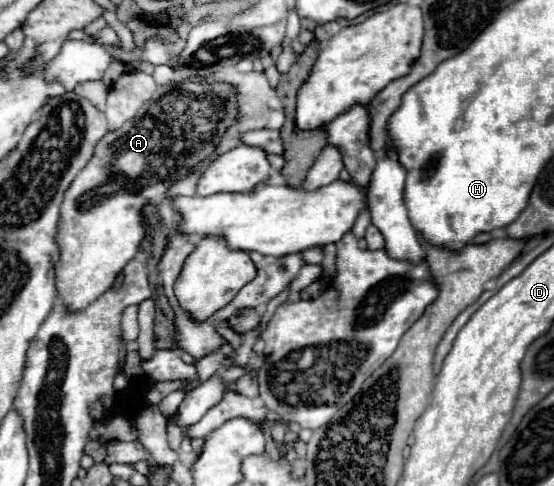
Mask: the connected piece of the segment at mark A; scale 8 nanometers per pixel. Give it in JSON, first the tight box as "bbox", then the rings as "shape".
{"bbox":[54,84,236,312],"shape":[[[168,84],[156,90],[156,94],[138,110],[134,120],[128,120],[120,130],[108,132],[96,144],[90,162],[72,180],[72,184],[64,192],[64,200],[60,206],[56,232],[60,256],[54,266],[54,278],[58,300],[66,306],[68,312],[82,312],[114,284],[120,270],[136,256],[138,246],[144,238],[142,208],[146,206],[146,202],[160,206],[166,198],[166,190],[176,180],[186,176],[192,166],[200,164],[206,156],[214,152],[226,128],[234,124],[236,114],[236,92],[228,84]]]}

